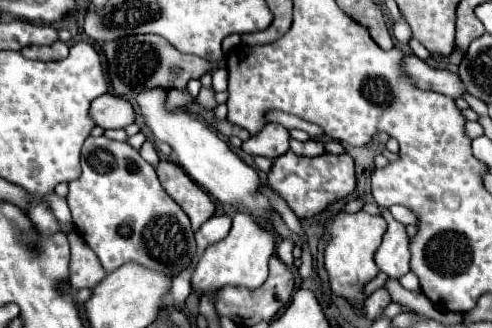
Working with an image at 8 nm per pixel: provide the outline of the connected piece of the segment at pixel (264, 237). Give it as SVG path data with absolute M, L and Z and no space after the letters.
M236 213L230 233L222 241L210 245L202 253L202 257L196 265L196 271L192 275L192 287L198 293L212 293L226 285L244 285L244 287L256 289L268 277L268 259L272 257L274 249L276 249L276 245L274 245L272 231L258 225L252 215Z

